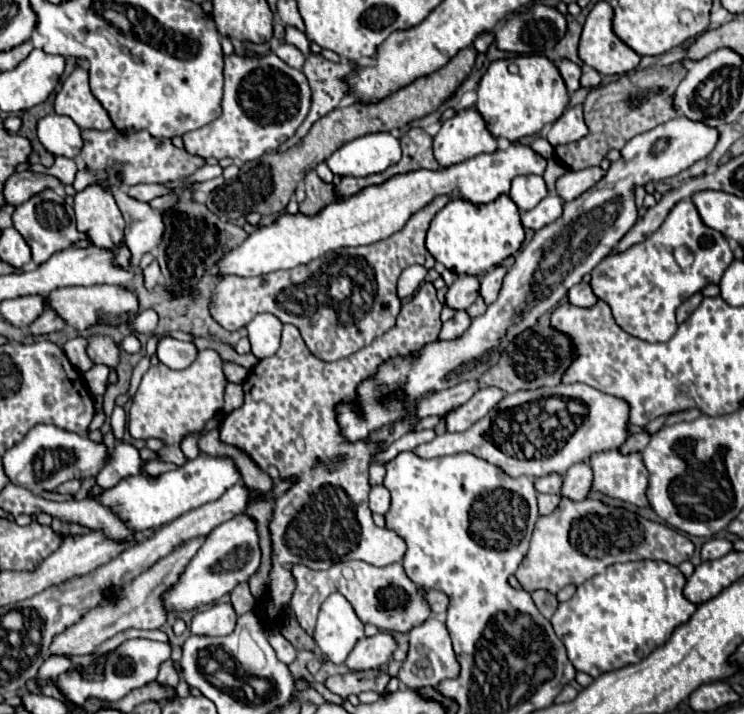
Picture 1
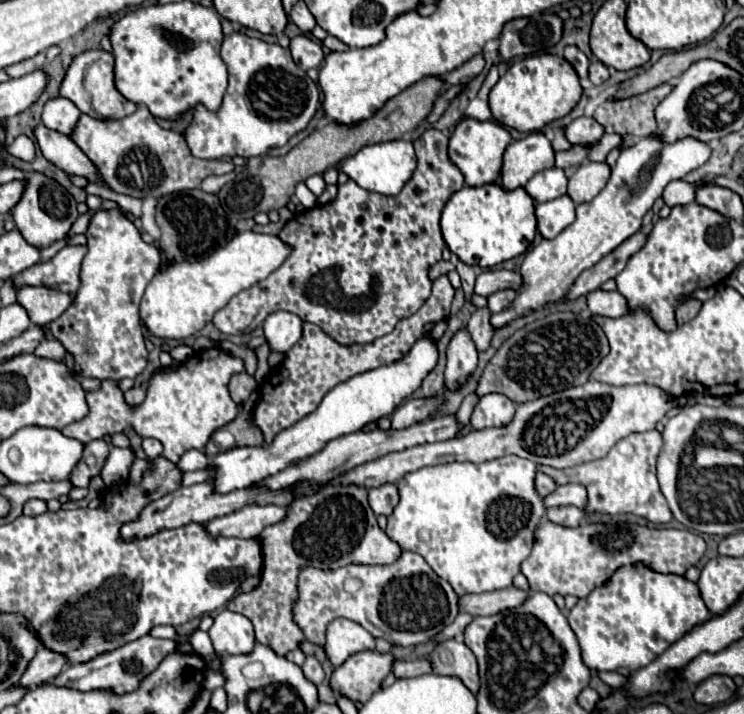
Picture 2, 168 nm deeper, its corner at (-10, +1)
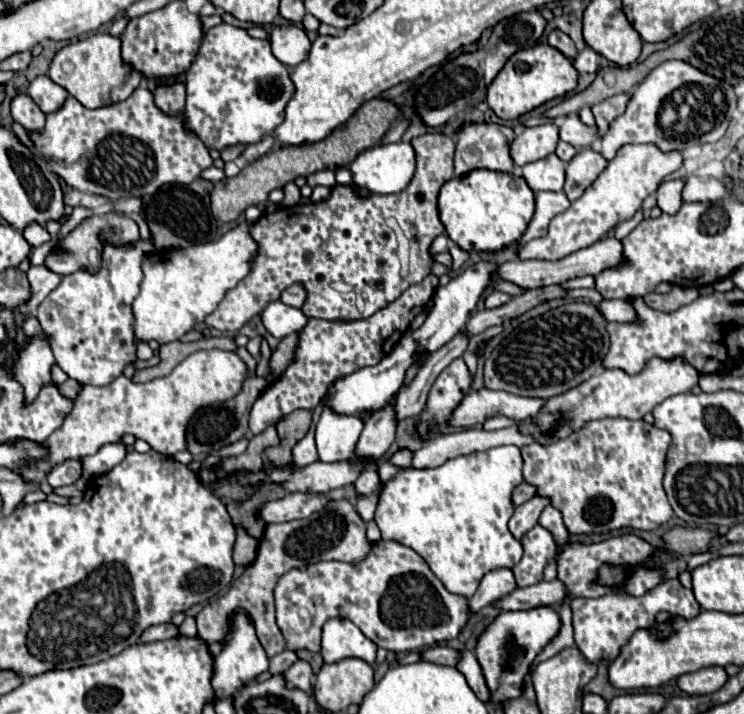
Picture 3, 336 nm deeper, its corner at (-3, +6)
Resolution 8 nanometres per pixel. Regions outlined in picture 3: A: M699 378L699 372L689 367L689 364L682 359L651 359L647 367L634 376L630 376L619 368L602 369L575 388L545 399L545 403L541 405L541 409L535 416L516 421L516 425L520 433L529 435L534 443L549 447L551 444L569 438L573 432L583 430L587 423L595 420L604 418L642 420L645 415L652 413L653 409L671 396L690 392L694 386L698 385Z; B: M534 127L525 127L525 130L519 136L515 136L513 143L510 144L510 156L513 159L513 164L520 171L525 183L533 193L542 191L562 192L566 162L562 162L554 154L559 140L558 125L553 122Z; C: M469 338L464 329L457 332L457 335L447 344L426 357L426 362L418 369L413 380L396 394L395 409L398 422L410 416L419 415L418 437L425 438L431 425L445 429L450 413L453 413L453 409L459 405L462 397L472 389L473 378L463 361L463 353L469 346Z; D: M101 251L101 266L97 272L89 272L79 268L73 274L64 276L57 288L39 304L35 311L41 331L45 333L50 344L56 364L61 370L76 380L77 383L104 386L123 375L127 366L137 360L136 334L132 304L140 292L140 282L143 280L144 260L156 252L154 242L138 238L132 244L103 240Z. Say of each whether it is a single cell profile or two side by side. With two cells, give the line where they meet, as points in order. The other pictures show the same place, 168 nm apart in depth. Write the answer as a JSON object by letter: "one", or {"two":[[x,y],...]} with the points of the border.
{"A":"one","B":{"two":[[553,154],[549,153],[544,157],[527,163],[520,171]]},"C":{"two":[[462,357],[453,359],[436,376],[430,385],[426,403],[419,415]]},"D":"one"}

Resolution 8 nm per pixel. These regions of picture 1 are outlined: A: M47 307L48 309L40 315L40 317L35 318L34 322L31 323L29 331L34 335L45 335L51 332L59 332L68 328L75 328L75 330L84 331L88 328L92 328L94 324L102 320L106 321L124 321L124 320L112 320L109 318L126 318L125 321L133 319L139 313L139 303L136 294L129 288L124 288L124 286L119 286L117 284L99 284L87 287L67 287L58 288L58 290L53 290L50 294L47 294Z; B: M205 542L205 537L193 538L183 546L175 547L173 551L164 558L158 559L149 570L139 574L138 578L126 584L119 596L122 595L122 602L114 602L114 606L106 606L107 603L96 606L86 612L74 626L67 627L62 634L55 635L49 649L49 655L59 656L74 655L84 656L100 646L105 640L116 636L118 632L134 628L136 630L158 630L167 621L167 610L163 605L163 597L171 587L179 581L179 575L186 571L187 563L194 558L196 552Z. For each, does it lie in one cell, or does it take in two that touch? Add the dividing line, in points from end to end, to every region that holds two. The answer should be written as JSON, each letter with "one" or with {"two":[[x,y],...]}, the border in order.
{"A":{"two":[[48,308],[52,308],[68,327]]},"B":"one"}

